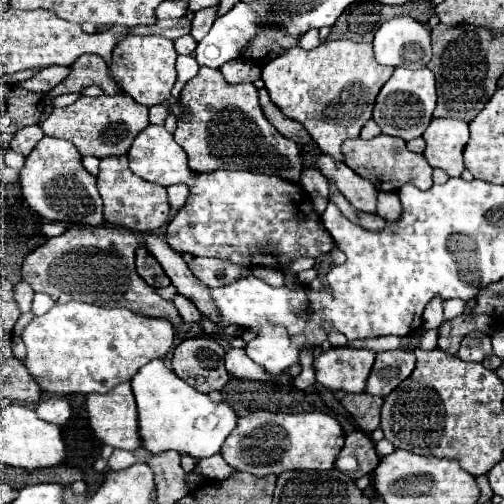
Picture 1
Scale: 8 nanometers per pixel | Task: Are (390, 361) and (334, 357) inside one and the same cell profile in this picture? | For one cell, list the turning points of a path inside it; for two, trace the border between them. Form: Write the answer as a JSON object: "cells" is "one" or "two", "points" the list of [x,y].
{"cells":"two","points":[[365,391],[367,380],[369,379],[369,374],[371,373],[376,355]]}

